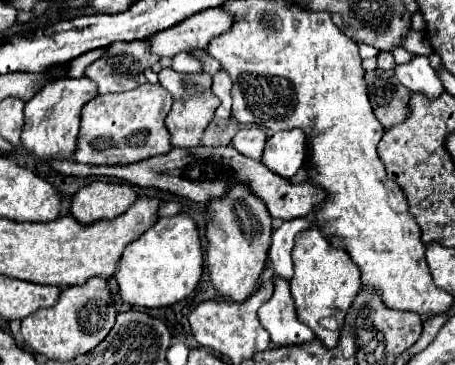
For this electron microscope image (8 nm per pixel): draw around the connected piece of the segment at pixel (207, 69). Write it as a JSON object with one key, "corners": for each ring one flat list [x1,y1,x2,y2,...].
{"corners":[[193,49,191,53,201,59,201,63,203,63,203,73,209,73,211,77,215,77,215,75,219,73,221,65,219,65,219,61,217,61,215,57,211,57,211,55,207,53,207,49]]}

